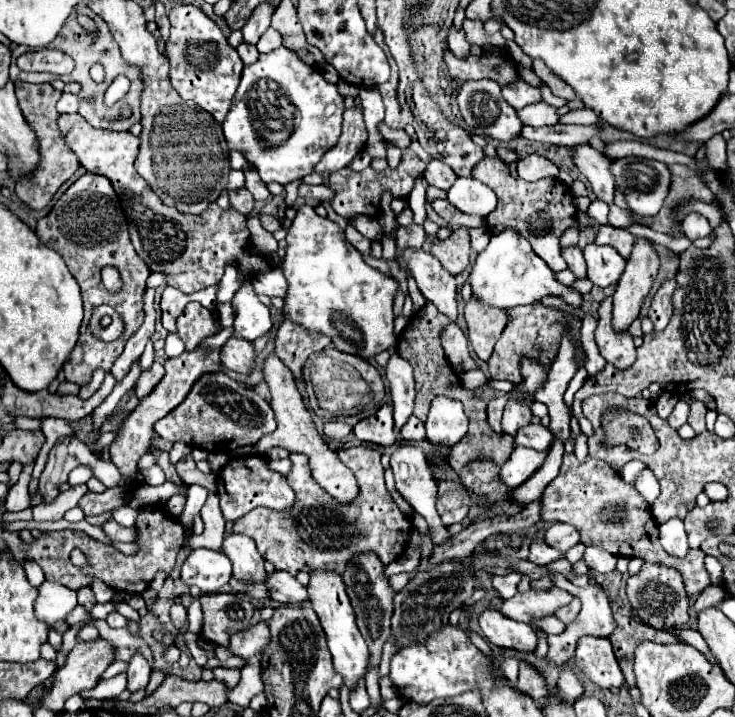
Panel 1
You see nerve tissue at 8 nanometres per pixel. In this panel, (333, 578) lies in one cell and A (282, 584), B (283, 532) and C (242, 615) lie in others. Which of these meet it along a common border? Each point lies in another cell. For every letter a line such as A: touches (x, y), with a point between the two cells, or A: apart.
A: touches (307, 592)
B: touches (326, 567)
C: apart

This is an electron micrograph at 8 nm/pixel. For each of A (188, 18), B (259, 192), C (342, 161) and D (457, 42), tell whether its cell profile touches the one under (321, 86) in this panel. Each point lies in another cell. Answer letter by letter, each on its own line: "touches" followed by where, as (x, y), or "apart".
A: touches (233, 94)
B: touches (257, 173)
C: touches (335, 144)
D: apart

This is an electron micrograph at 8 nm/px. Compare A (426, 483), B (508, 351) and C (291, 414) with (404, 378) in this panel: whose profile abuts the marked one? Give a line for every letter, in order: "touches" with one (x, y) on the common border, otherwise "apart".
A: apart
B: apart
C: apart

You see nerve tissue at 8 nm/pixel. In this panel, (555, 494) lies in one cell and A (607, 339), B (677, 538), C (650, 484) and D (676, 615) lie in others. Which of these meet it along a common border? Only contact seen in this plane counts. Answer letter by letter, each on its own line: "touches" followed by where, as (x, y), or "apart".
A: apart
B: touches (667, 551)
C: touches (641, 496)
D: touches (673, 569)

